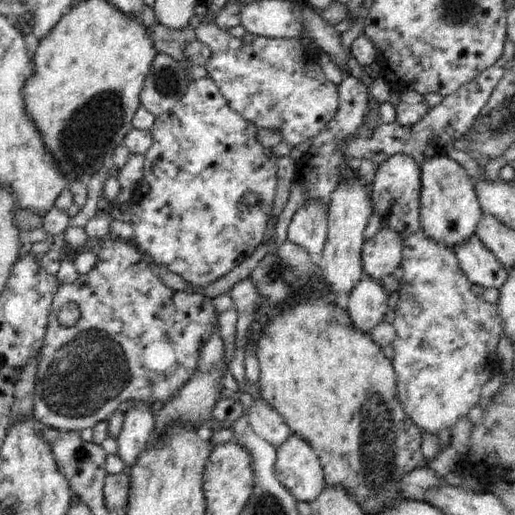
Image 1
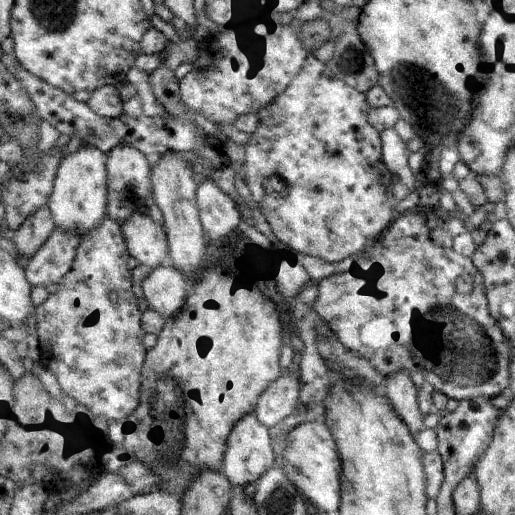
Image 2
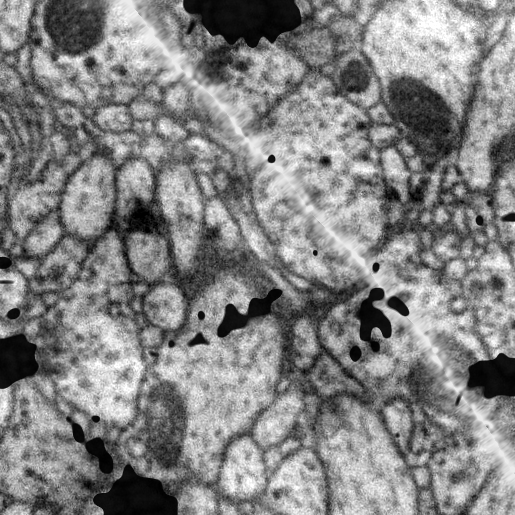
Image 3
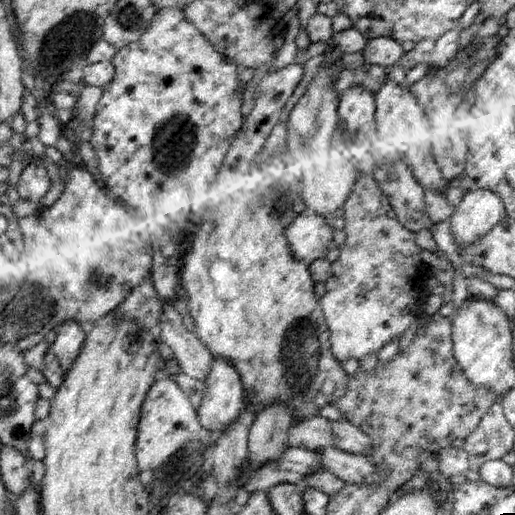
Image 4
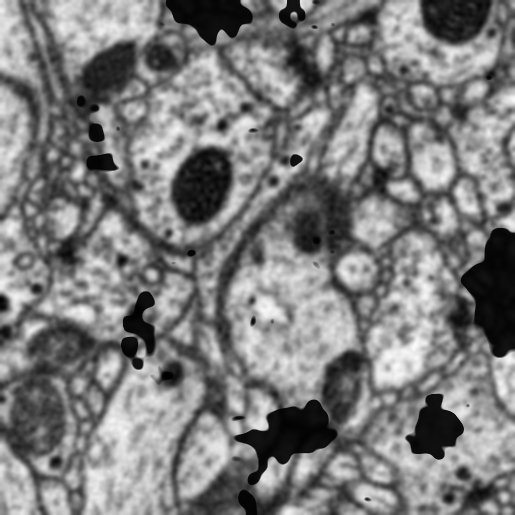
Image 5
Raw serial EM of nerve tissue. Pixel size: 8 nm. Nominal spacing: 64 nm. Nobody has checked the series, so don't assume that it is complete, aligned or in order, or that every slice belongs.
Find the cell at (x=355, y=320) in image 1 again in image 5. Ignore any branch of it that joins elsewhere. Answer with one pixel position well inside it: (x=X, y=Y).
(x=356, y=272)

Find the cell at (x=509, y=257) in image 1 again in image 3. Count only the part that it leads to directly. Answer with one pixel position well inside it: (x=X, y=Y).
(x=48, y=233)

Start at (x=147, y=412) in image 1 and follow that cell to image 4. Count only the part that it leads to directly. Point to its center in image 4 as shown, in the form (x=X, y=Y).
(x=69, y=336)

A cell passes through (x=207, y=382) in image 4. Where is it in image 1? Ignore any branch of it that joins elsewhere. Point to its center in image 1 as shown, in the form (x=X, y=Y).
(x=295, y=467)

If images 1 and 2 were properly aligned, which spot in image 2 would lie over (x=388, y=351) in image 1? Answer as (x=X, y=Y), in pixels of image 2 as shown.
(x=148, y=346)

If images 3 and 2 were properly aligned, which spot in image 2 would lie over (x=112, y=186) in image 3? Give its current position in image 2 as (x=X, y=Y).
(x=104, y=168)

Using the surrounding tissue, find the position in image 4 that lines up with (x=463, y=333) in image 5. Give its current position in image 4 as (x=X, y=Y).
(x=420, y=291)

